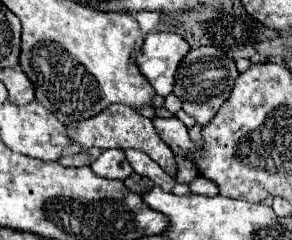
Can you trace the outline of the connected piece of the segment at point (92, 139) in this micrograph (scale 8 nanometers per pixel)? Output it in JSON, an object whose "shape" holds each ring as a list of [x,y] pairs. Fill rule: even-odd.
{"shape":[[[109,105],[105,111],[101,111],[99,115],[91,117],[91,119],[67,125],[67,133],[83,149],[89,149],[89,147],[99,147],[99,149],[137,149],[137,151],[147,153],[171,177],[175,177],[175,173],[177,173],[177,163],[175,163],[173,151],[157,135],[157,131],[153,127],[153,121],[143,117],[143,115],[139,115],[135,109],[131,109],[127,105]]]}

